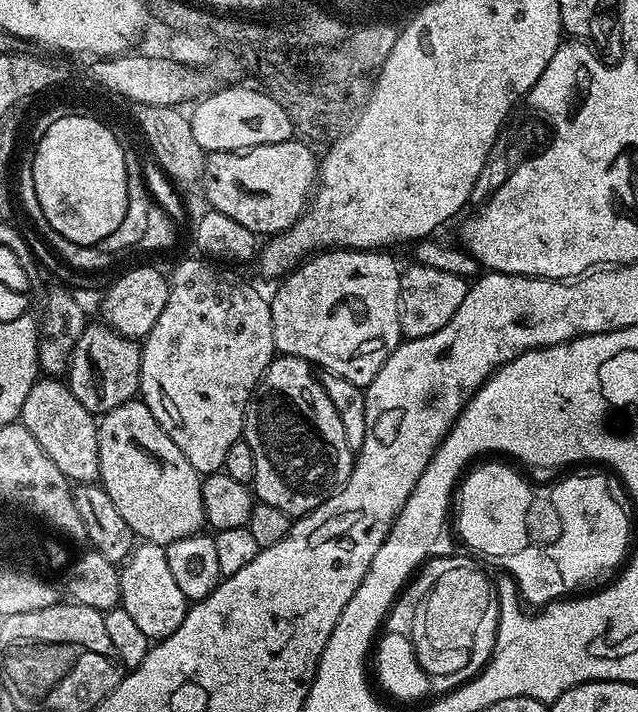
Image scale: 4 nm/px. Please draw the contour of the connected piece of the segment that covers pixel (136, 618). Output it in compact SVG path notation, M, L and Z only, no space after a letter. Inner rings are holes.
M137 543L120 568L120 581L122 594L119 607L130 614L130 619L142 629L142 634L146 634L149 642L165 640L170 634L174 634L174 630L178 630L178 626L182 626L182 618L186 618L190 602L174 583L161 545Z

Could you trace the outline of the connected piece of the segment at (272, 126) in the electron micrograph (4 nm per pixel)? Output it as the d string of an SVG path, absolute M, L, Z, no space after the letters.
M220 86L217 92L209 91L196 105L196 112L200 116L191 117L194 138L198 138L198 146L204 149L205 153L214 152L244 152L254 146L266 146L267 144L277 144L293 139L294 129L290 114L274 102L274 98L268 96L267 91L256 88L228 88L232 86Z

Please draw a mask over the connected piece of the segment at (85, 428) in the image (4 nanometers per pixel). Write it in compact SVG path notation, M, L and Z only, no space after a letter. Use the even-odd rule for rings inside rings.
M37 379L30 394L26 394L26 402L22 402L19 423L24 424L26 430L30 430L30 434L34 434L34 438L38 438L38 446L42 446L42 450L48 455L50 462L54 462L54 466L58 466L58 470L62 470L62 474L70 482L90 484L99 481L97 417L93 416L90 410L86 410L86 406L82 406L82 402L78 402L78 398L74 398L74 394L68 389L68 385L63 379Z

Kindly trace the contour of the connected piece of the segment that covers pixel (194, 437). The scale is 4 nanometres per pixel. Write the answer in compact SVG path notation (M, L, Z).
M197 258L198 260L184 260L168 276L168 289L170 298L166 298L166 306L162 309L162 314L158 314L158 322L150 330L150 334L143 337L140 357L142 366L140 367L140 391L144 404L150 406L150 414L158 418L158 426L174 438L174 446L186 454L186 462L194 466L194 470L201 474L221 471L226 462L226 453L230 451L230 446L241 439L244 434L244 410L248 407L252 391L258 386L262 374L270 366L270 362L277 355L276 343L274 342L274 322L272 321L272 305L267 299L260 297L260 292L256 288L251 288L244 280L239 280L233 270L228 266L221 266L207 258Z

